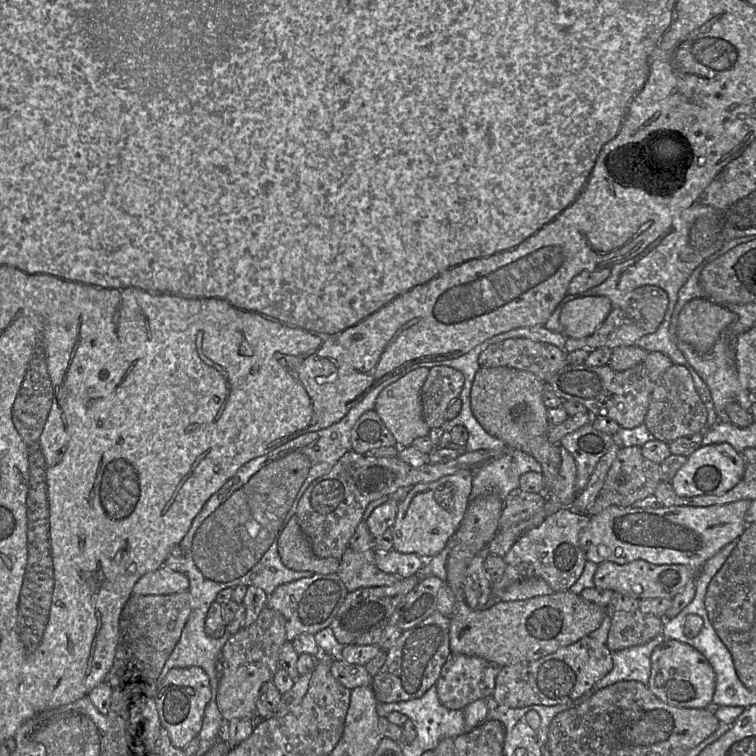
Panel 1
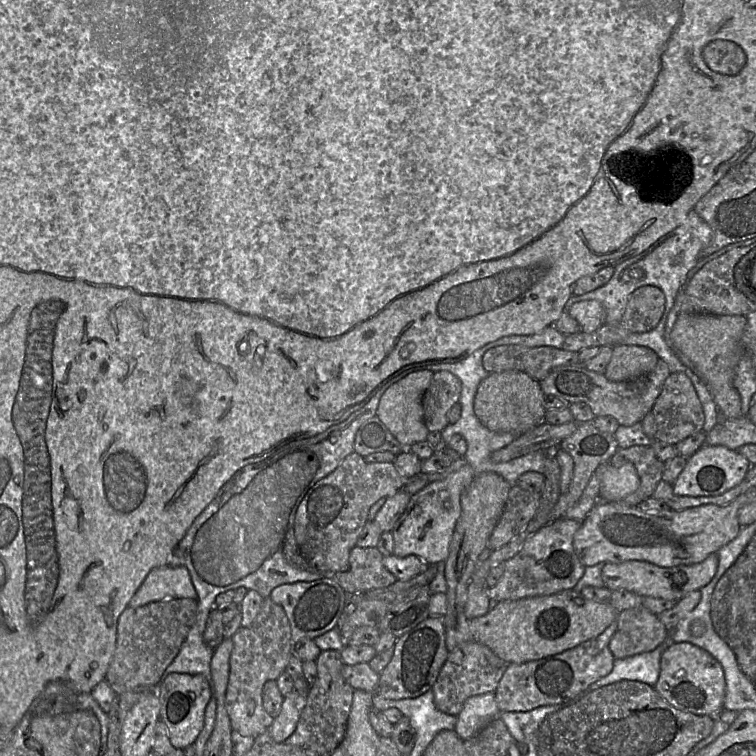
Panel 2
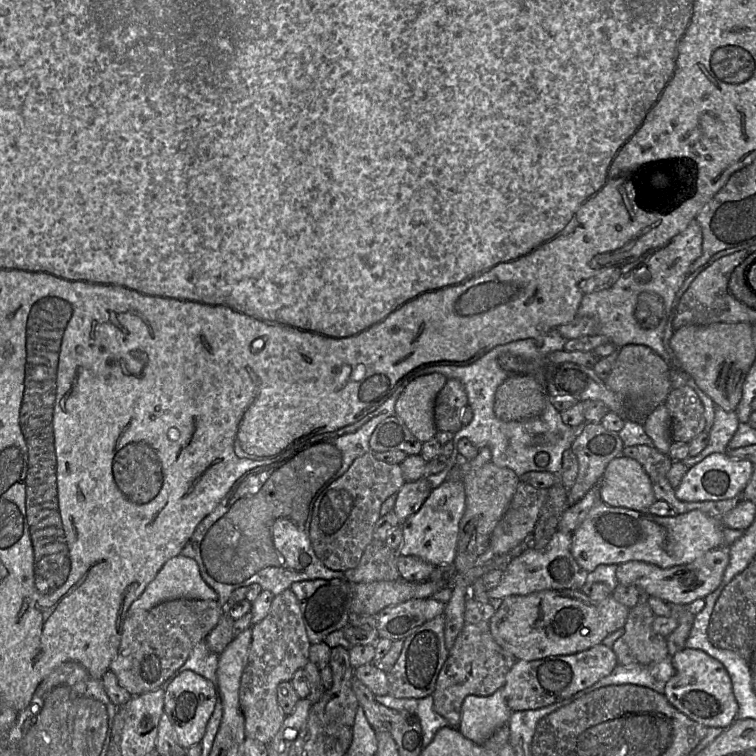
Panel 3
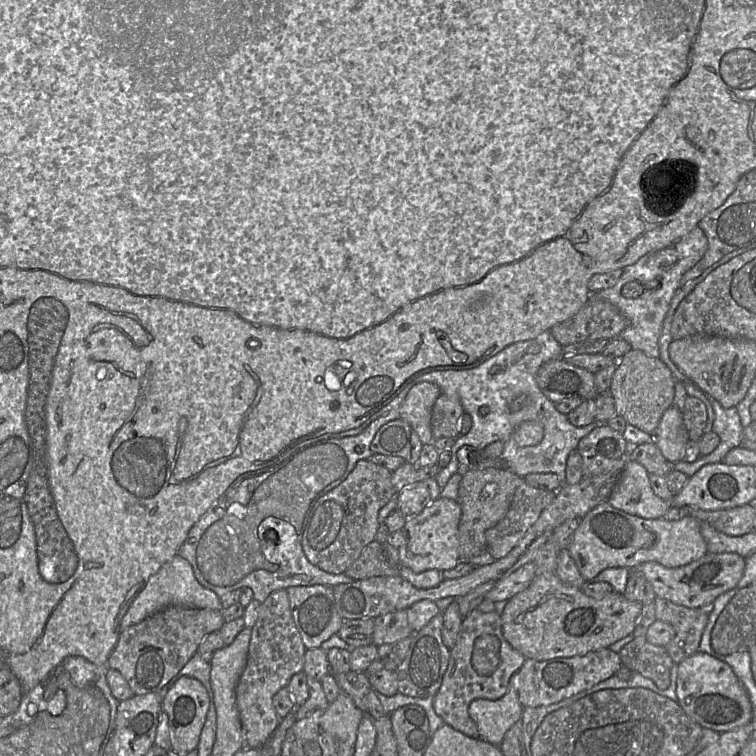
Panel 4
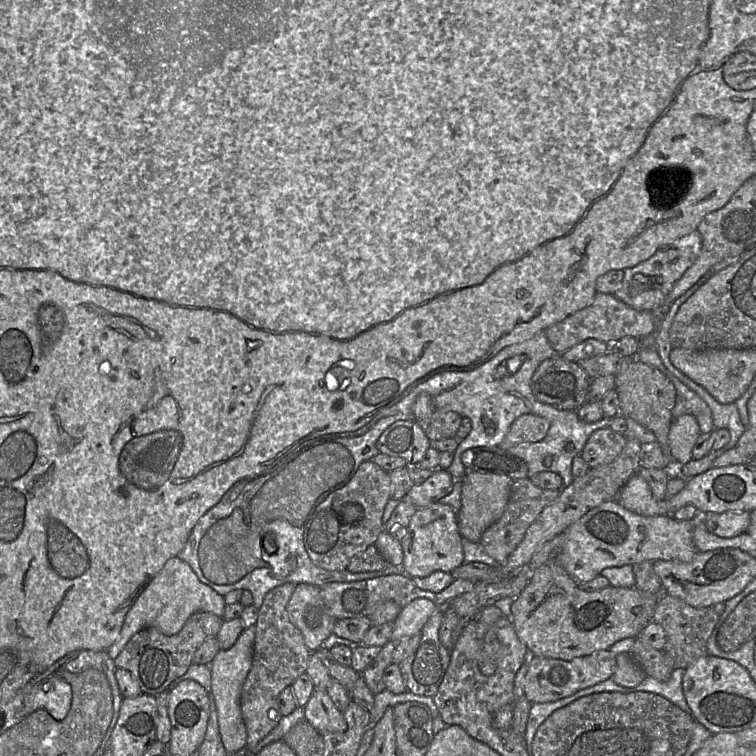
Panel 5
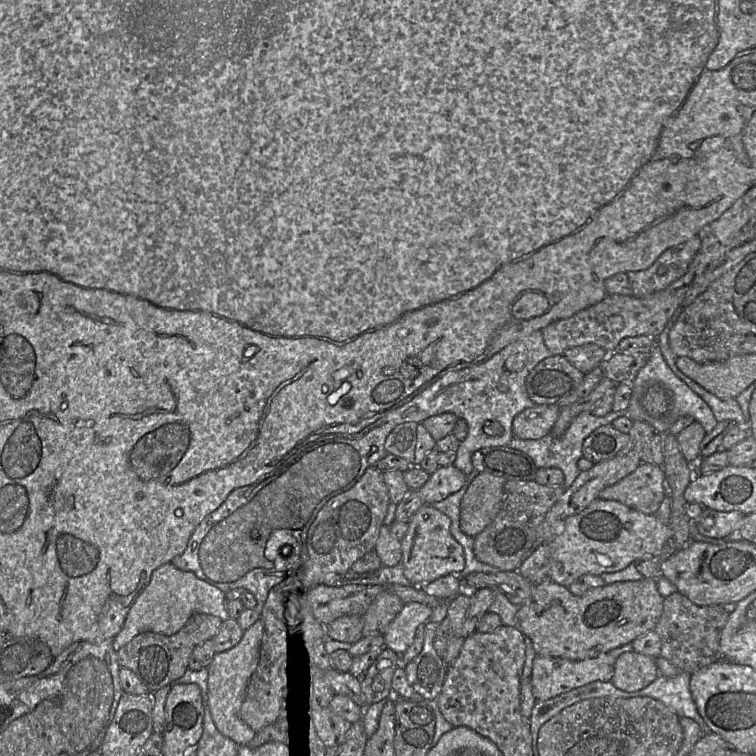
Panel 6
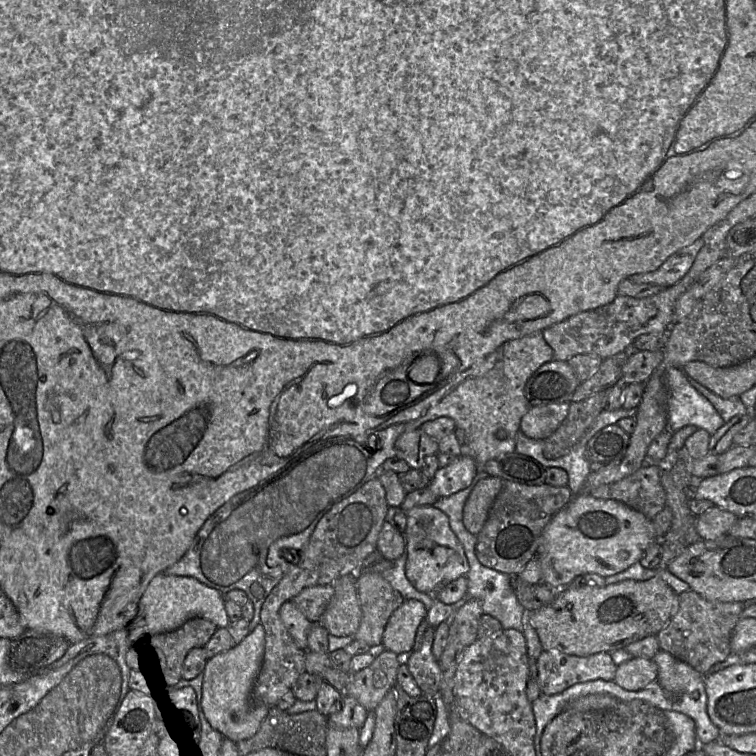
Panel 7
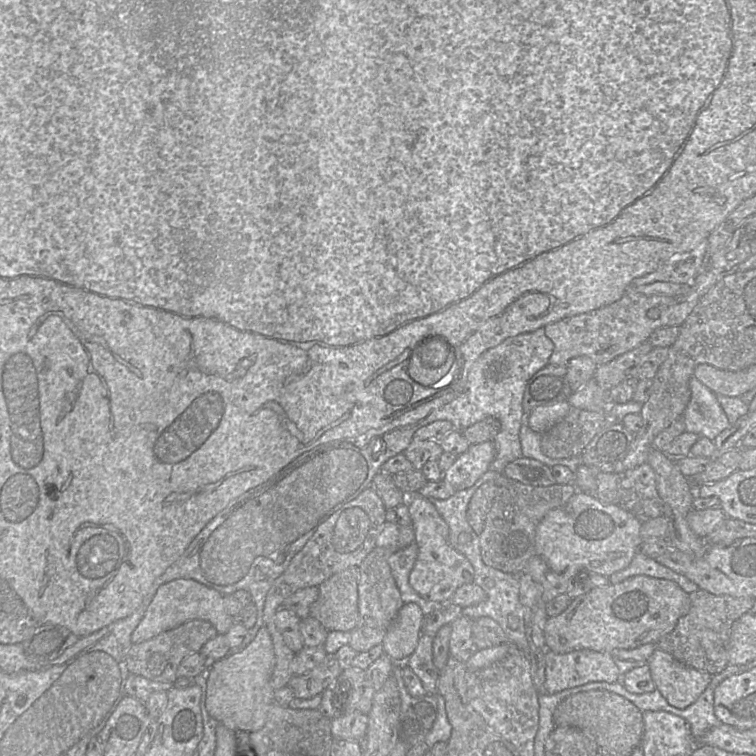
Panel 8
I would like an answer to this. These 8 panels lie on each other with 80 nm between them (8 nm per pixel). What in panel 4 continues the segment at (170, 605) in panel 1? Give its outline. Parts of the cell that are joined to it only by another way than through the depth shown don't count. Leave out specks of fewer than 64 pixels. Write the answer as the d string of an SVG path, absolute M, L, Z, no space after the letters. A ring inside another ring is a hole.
M169 606L122 631L106 665L117 670L134 695L159 692L197 653L202 641L224 625L221 611Z

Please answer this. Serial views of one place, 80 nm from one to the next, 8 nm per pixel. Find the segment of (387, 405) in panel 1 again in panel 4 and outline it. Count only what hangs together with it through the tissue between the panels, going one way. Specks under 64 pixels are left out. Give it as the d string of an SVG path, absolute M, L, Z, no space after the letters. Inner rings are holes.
M421 381L411 386L401 404L400 417L410 424L423 445L433 443L432 408L440 394L437 385Z

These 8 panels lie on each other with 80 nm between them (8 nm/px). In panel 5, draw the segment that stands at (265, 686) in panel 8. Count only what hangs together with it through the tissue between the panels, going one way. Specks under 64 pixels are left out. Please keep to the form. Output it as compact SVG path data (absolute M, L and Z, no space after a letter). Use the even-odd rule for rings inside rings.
M255 627L244 629L235 644L227 650L220 650L210 664L211 689L217 709L219 734L225 750L230 755L239 755L246 750L247 734L240 697L244 681L252 666L254 640Z

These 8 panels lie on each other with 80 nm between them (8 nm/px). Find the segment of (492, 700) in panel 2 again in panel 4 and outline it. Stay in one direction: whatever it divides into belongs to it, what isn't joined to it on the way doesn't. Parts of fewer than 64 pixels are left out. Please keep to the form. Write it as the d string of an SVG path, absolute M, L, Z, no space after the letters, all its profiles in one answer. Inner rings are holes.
M517 675L509 682L507 693L498 700L476 699L469 705L468 712L477 724L479 739L499 746L506 733L520 721L524 707L517 694Z

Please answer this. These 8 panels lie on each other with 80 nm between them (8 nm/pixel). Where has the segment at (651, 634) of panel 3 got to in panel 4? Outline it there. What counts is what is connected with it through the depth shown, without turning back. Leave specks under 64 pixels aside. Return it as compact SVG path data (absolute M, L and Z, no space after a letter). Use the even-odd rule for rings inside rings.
M643 605L632 633L632 640L618 654L622 667L641 674L652 680L658 688L665 690L670 685L674 662L665 647L647 641L647 630L656 620L655 605Z

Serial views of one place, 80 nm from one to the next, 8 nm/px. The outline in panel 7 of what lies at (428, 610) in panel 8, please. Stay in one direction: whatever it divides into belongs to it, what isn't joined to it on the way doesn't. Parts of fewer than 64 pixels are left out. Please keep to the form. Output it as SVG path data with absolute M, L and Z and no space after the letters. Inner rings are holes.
M405 544L405 552L398 559L393 561L384 559L382 562L379 562L371 567L362 568L351 573L356 574L359 577L364 572L363 570L377 572L385 580L387 580L405 600L418 600L424 604L427 610L429 610L433 606L436 599L434 598L434 595L418 591L407 579L405 573L406 561L407 553Z

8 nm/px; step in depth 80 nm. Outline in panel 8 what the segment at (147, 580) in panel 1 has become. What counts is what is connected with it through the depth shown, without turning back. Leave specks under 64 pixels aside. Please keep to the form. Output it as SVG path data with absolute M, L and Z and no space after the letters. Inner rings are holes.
M193 579L172 580L158 588L142 620L133 631L131 641L133 644L147 641L190 620L206 620L216 628L218 634L223 635L229 631L233 624L224 604L224 595L219 591Z

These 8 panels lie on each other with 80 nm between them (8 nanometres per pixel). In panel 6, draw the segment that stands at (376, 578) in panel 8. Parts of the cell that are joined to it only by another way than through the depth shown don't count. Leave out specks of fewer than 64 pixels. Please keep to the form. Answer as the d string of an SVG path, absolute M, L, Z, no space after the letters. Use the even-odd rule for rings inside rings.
M389 591L379 593L366 613L362 636L384 635L387 627L403 608L404 603Z

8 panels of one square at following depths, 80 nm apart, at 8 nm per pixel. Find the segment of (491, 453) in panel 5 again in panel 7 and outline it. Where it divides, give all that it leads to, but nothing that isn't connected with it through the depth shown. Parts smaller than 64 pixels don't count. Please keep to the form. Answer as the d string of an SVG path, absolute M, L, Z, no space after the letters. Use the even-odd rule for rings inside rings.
M517 451L503 453L490 459L484 466L489 475L526 485L545 483L546 468L534 458Z

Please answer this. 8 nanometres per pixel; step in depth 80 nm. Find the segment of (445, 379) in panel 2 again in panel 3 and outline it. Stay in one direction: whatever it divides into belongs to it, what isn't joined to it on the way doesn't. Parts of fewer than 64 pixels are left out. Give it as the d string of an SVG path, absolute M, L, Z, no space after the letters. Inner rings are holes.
M447 379L434 400L433 418L436 431L457 432L462 427L461 413L467 404L463 385L456 379Z

